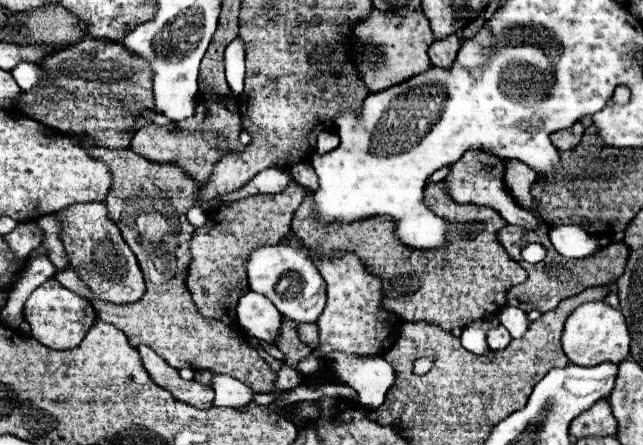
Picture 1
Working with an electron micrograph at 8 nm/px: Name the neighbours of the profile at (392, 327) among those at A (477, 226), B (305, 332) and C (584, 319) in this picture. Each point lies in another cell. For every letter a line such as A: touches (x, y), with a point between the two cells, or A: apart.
A: touches (368, 272)
B: touches (318, 335)
C: apart

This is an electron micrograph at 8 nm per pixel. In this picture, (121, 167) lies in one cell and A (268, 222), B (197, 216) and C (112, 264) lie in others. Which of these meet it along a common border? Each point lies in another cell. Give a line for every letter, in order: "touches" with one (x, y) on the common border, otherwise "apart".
A: touches (191, 294)
B: touches (187, 218)
C: touches (96, 295)

